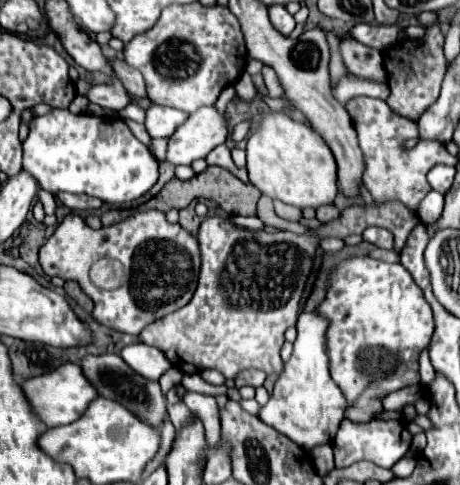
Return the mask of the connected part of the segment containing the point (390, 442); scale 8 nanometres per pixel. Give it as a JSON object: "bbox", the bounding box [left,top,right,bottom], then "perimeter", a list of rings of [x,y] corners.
{"bbox":[332,419,413,469],"perimeter":[[[344,419],[332,445],[336,467],[350,467],[352,463],[358,463],[358,461],[370,461],[384,469],[392,469],[392,465],[408,453],[412,439],[413,436],[402,421],[374,420],[370,423],[356,424],[348,423],[348,419]]]}

